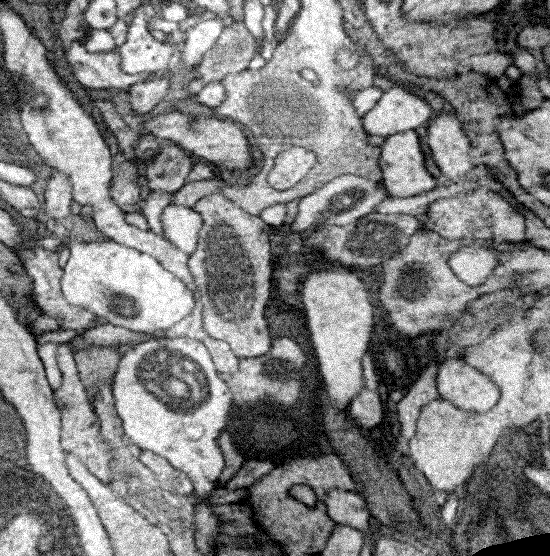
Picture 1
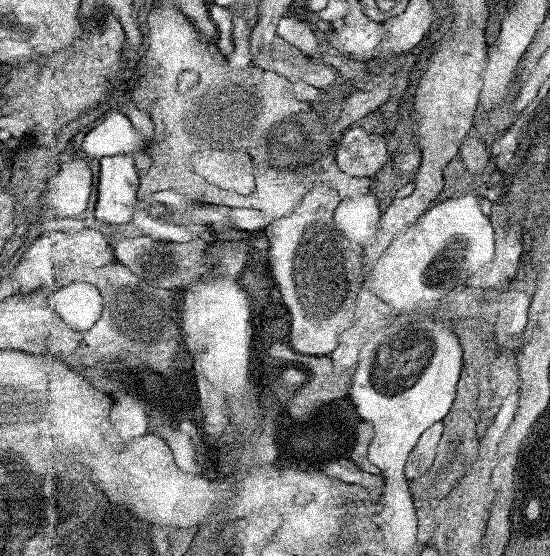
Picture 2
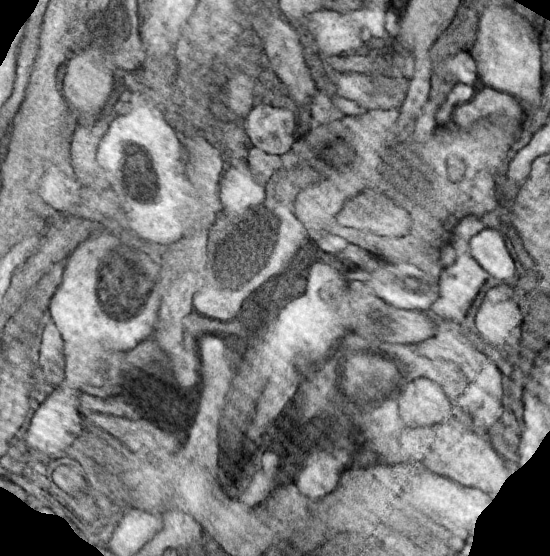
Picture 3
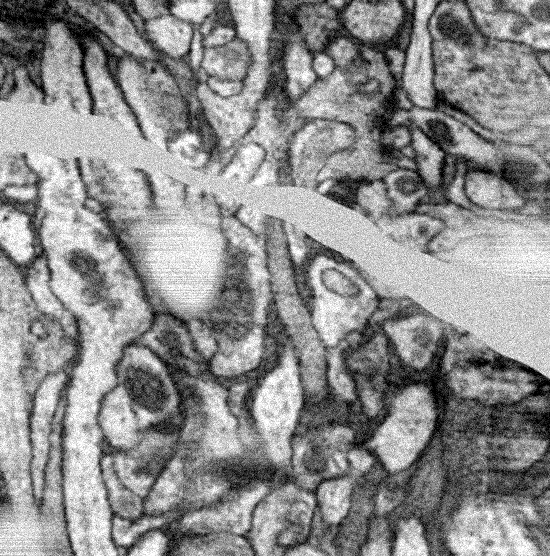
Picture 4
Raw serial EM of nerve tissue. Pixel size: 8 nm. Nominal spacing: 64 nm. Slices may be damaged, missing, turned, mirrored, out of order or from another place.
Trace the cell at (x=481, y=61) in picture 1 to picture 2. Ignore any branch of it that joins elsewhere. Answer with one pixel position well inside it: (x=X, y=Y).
(x=19, y=125)

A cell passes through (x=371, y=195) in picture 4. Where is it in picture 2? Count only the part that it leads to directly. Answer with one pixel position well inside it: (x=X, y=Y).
(x=160, y=264)

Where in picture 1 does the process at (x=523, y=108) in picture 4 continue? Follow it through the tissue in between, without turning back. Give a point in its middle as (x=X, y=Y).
(x=433, y=50)

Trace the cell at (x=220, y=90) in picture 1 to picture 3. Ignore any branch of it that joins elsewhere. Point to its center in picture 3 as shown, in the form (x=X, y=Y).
(x=348, y=107)

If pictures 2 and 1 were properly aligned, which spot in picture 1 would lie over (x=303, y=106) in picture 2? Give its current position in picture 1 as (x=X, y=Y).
(x=211, y=111)

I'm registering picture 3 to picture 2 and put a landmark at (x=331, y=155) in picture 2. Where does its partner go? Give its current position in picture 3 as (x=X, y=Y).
(x=296, y=147)

